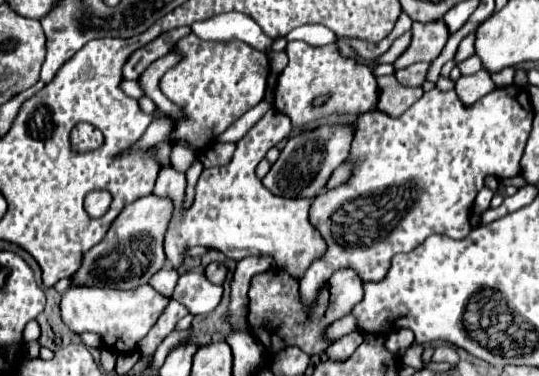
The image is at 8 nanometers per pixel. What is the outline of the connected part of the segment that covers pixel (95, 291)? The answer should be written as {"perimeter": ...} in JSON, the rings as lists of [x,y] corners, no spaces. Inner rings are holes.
{"perimeter":[[[149,284],[135,290],[115,290],[97,286],[71,286],[61,300],[61,318],[77,334],[97,332],[103,336],[103,348],[113,354],[129,354],[137,350],[139,338],[143,338],[165,310],[169,298],[155,292]]]}

